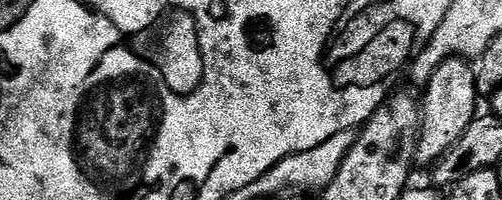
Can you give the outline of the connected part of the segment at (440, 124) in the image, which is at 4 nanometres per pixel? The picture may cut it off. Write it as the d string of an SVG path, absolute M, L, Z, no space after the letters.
M455 57L439 65L436 73L432 73L429 83L425 84L424 91L426 91L426 103L424 99L422 136L418 142L417 162L433 165L450 152L452 145L460 141L468 125L472 125L472 121L476 118L476 112L479 110L478 98L480 98L478 76L475 68L467 60Z

